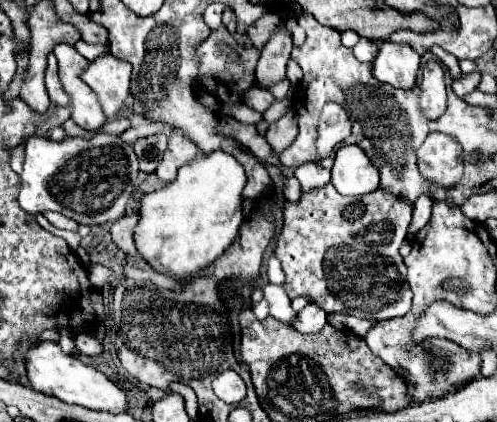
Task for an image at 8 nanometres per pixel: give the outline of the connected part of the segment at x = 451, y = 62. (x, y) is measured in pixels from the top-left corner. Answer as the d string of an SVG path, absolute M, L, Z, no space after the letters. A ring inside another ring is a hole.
M434 45L429 49L441 63L445 63L445 67L451 71L451 75L453 75L453 79L457 79L457 77L461 77L461 69L459 69L459 63L457 63L457 59L455 57L451 57L451 55L447 55L443 49L439 49L439 46Z

